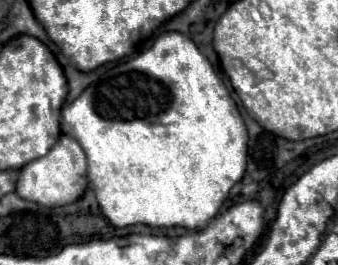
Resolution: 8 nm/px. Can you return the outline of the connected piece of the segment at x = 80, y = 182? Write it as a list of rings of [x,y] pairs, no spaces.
[[[60,136],[60,140],[52,146],[52,150],[38,158],[32,160],[30,164],[26,164],[20,170],[20,178],[16,184],[16,194],[24,200],[36,202],[40,206],[66,206],[76,202],[84,190],[88,186],[88,178],[86,178],[86,154],[82,150],[82,146],[70,138],[70,136]]]

